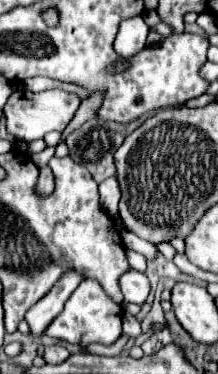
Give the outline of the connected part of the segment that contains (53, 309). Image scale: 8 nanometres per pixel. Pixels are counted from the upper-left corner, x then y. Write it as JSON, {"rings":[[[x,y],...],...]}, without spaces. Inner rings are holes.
{"rings":[[[67,270],[61,280],[25,314],[25,320],[31,326],[31,334],[39,336],[45,332],[45,328],[51,324],[51,320],[63,310],[63,304],[71,296],[71,292],[85,280],[85,276],[77,270]]]}

